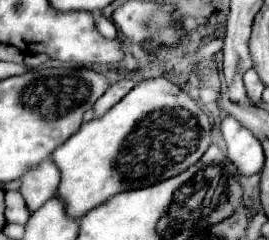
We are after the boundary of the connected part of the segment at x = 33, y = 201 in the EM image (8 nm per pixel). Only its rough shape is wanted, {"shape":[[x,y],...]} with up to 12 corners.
{"shape":[[45,160],[21,178],[19,192],[35,212],[57,194],[59,168]]}

